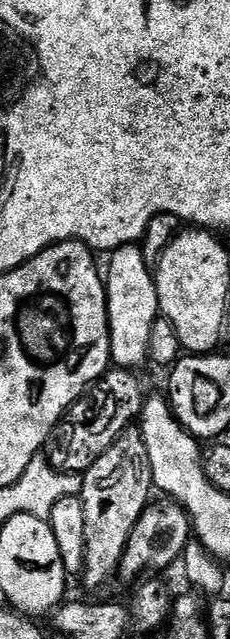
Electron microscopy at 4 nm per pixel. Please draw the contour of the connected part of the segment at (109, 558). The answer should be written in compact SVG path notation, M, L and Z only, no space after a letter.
M130 429L123 432L120 437L91 465L89 471L84 472L81 481L80 501L83 505L83 537L85 538L85 570L81 572L79 579L89 587L101 587L112 575L118 572L121 559L125 556L125 550L131 537L131 529L139 521L146 507L151 502L154 494L153 474L151 473L151 461L147 457L147 445L143 445L143 437L140 430Z

